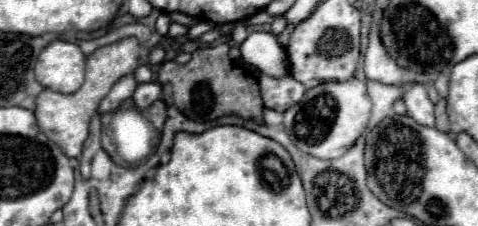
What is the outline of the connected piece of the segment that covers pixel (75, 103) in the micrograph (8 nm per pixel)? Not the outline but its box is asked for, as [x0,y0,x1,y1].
[35,37,141,157]

